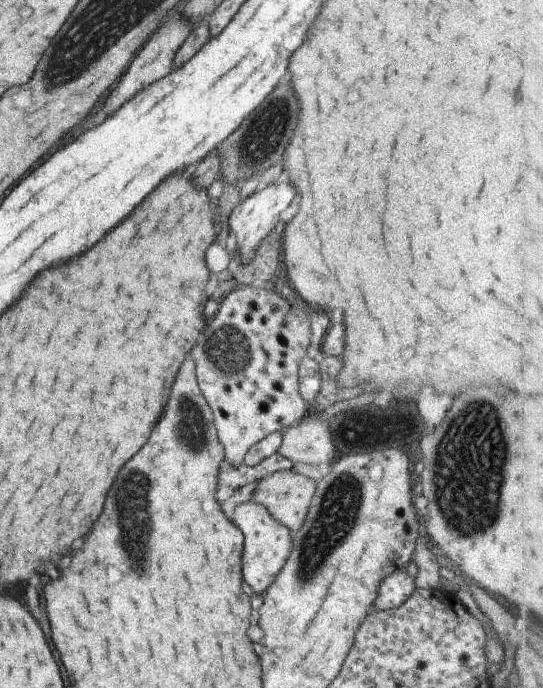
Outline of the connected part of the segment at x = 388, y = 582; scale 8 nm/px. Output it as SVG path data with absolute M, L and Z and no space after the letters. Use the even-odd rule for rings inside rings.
M395 570L384 576L376 590L372 611L390 611L398 607L415 589L414 579L405 574L405 570Z

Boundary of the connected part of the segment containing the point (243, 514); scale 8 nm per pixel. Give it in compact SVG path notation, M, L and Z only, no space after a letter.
M253 500L235 505L228 519L238 528L244 538L241 557L243 576L241 578L256 595L263 594L289 556L292 533L286 526L276 521L267 508Z

